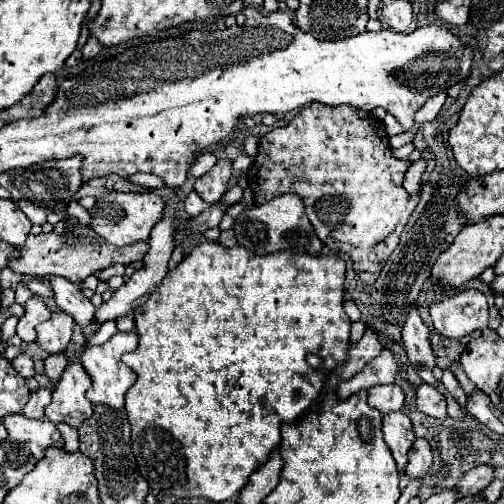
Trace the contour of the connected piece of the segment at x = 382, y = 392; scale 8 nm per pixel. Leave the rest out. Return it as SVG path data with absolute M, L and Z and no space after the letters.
M385 384L385 386L373 386L369 390L369 404L379 408L383 414L391 410L401 410L405 402L405 392L397 384Z

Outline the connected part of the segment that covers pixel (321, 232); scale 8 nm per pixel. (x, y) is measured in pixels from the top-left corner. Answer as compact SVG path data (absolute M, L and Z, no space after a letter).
M311 102L309 106L303 106L287 126L273 128L261 138L259 152L249 166L247 176L255 204L265 204L283 192L301 196L305 212L321 242L331 252L349 256L361 282L371 286L389 258L389 252L393 252L393 240L397 240L419 202L417 194L411 196L403 188L403 176L409 166L409 160L397 160L391 154L385 126L373 114L355 110L353 106L321 106L321 102Z

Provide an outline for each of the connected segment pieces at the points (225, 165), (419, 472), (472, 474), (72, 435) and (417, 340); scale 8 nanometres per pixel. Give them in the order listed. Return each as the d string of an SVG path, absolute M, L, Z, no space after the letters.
M219 160L213 170L209 170L205 176L197 178L195 192L205 202L213 204L213 202L217 202L225 194L229 178L231 178L231 162L229 160Z
M417 438L411 446L411 450L409 450L405 476L409 476L409 478L427 476L427 472L431 470L431 462L433 462L433 454L431 454L429 442L423 440L423 438Z
M477 466L473 470L469 470L455 486L453 490L461 490L461 498L467 498L467 496L473 496L473 494L479 494L481 488L485 488L489 482L493 480L493 468L489 466Z
M57 424L57 430L63 436L65 442L65 450L67 452L77 452L79 450L79 438L77 438L77 428L69 428L65 424Z
M417 306L409 308L409 316L407 316L403 330L401 330L401 340L403 340L403 346L409 354L411 364L423 362L427 368L435 366L435 358L433 358L431 344L429 344L429 328L421 320Z

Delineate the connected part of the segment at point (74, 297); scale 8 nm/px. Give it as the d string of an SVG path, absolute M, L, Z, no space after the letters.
M49 276L49 284L55 292L57 306L61 310L65 310L69 316L73 316L73 320L83 328L85 336L89 338L97 330L97 326L91 324L93 314L95 314L95 306L91 304L91 300L85 298L83 292L79 288L75 288L67 278Z

